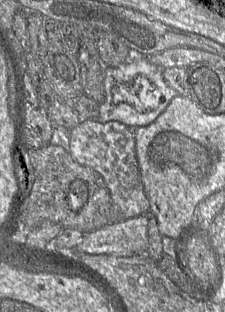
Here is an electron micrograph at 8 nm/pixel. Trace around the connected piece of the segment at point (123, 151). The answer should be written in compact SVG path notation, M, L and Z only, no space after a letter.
M86 120L69 132L73 159L102 176L115 207L115 222L149 213L149 200L141 179L133 130L118 121L100 123L97 120Z

